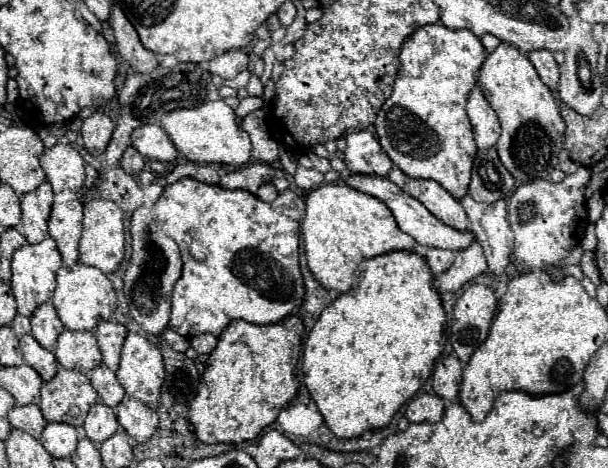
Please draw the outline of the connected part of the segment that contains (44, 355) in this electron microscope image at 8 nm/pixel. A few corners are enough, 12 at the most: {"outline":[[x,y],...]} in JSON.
{"outline":[[30,333],[22,335],[22,359],[50,379],[58,369],[56,355]]}

